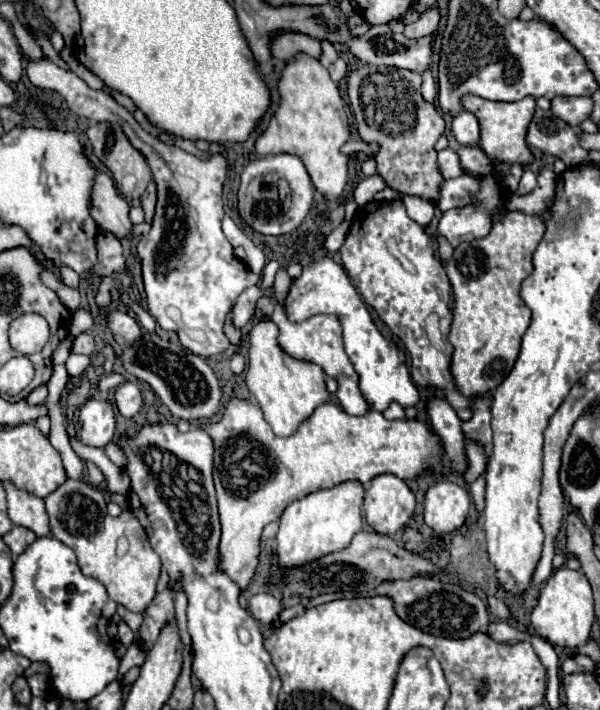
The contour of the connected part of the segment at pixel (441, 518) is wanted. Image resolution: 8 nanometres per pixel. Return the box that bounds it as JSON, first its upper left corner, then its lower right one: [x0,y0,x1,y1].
[423,480,471,534]

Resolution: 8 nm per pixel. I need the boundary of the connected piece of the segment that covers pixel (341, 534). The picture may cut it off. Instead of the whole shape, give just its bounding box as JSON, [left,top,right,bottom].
[277,480,365,568]

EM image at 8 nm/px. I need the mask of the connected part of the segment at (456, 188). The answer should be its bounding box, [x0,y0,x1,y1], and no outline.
[437,174,481,212]

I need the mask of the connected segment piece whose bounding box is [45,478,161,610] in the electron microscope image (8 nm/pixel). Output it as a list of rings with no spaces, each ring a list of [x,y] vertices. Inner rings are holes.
[[[69,478],[45,498],[45,510],[49,514],[51,536],[71,546],[81,572],[89,578],[99,580],[117,604],[141,610],[153,600],[155,584],[161,572],[161,560],[149,546],[147,534],[143,532],[143,526],[137,522],[131,510],[125,510],[117,518],[109,516],[103,494],[89,482],[73,478]],[[123,536],[129,540],[129,550],[125,556],[117,556],[117,540]]]

